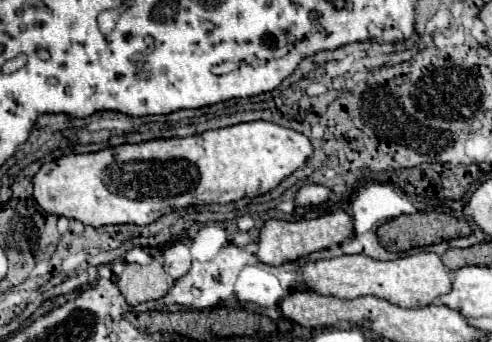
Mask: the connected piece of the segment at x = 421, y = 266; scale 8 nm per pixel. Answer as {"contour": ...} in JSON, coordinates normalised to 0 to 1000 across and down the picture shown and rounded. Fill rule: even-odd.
{"contour":[[[846,740],[813,751],[801,763],[764,763],[740,746],[695,746],[683,757],[642,763],[614,781],[618,827],[638,839],[654,863],[679,863],[695,874],[724,874],[740,863],[760,863],[785,874],[809,898],[870,898],[890,868],[919,851],[915,792],[902,781],[898,757],[886,740]]]}

